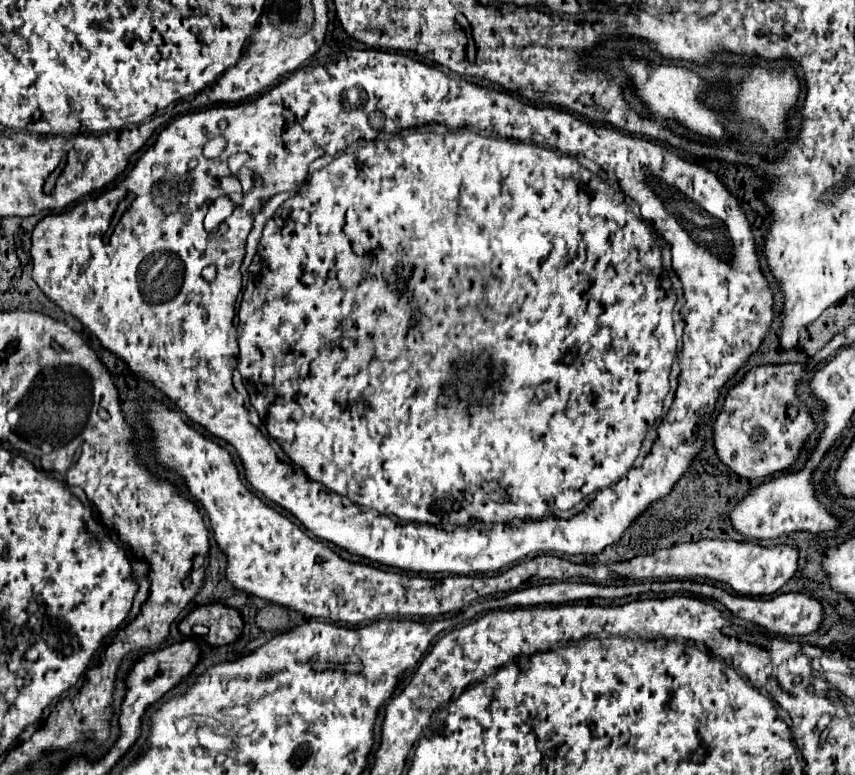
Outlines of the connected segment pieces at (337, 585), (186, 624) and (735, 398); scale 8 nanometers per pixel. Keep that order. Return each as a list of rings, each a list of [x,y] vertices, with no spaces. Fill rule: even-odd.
[[[153,402],[145,406],[145,424],[153,430],[153,442],[155,442],[155,456],[161,462],[161,466],[177,472],[187,482],[187,488],[195,500],[203,504],[211,518],[211,528],[215,532],[219,548],[227,554],[227,580],[237,588],[245,590],[249,594],[255,594],[263,600],[281,604],[285,608],[293,608],[297,612],[303,612],[311,618],[329,618],[333,622],[375,622],[381,618],[437,618],[447,612],[455,612],[461,608],[467,608],[477,598],[501,594],[519,590],[525,586],[533,586],[535,580],[569,580],[573,576],[547,576],[547,574],[583,574],[583,566],[571,564],[557,556],[535,556],[531,560],[519,562],[517,566],[509,568],[507,572],[499,576],[445,576],[445,578],[421,578],[415,574],[389,574],[379,568],[367,566],[367,564],[355,564],[347,562],[341,556],[337,556],[329,546],[325,546],[319,540],[311,540],[297,524],[293,524],[289,518],[281,516],[277,510],[269,508],[265,502],[261,502],[243,482],[239,476],[239,470],[233,464],[233,458],[225,448],[215,444],[213,440],[205,438],[195,428],[187,426],[179,412],[167,410],[165,404]]]
[[[221,602],[217,604],[207,604],[207,606],[199,606],[195,608],[181,624],[179,630],[187,636],[191,636],[191,628],[195,624],[207,626],[209,634],[205,636],[205,640],[213,646],[221,646],[221,644],[231,644],[235,642],[241,632],[243,632],[243,618],[239,614],[239,610],[225,606]]]
[[[803,364],[759,366],[749,370],[743,380],[729,390],[723,412],[715,422],[715,448],[723,464],[727,464],[741,478],[765,478],[781,470],[789,470],[813,434],[813,422],[807,406],[799,401],[797,386],[807,372]],[[794,406],[794,411],[787,411]]]

